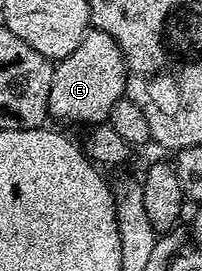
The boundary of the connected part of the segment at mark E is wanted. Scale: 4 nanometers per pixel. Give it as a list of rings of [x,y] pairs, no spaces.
[[[91,28],[82,38],[80,47],[54,66],[49,116],[75,121],[85,127],[101,125],[127,89],[126,56],[120,51],[116,39],[102,29]]]

